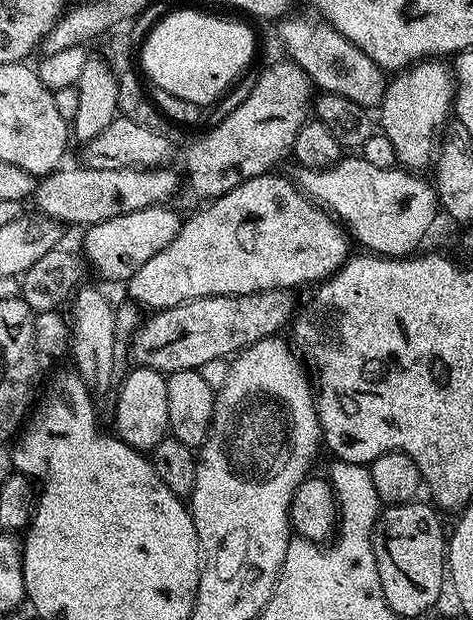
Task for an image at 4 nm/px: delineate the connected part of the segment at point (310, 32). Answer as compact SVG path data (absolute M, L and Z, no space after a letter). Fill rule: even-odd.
M290 19L282 27L282 43L291 60L310 78L315 88L331 95L348 97L348 101L356 101L356 105L367 109L379 106L386 92L387 72L372 61L352 41L348 41L336 29L327 23L310 19Z

